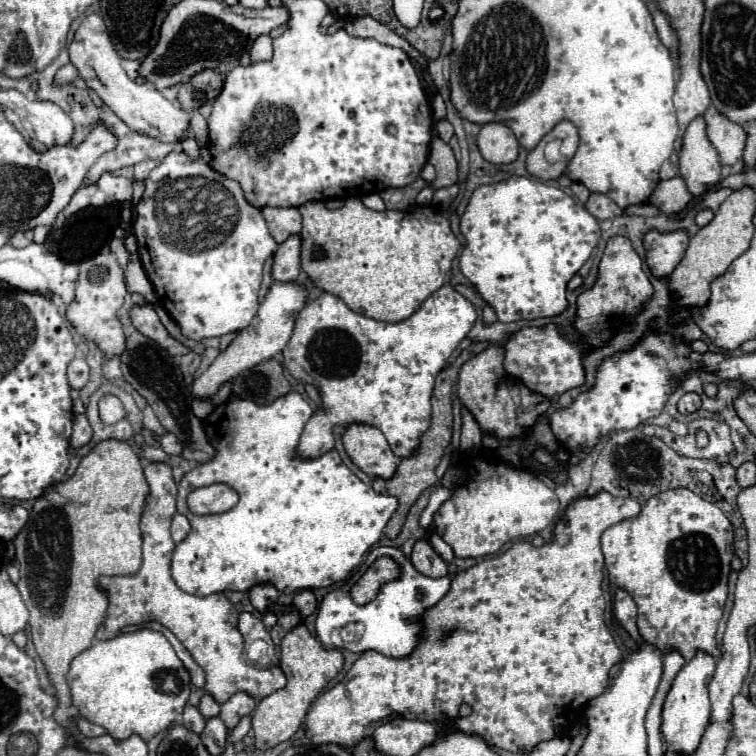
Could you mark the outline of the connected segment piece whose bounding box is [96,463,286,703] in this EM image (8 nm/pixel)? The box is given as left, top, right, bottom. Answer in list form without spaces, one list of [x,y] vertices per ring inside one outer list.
[[[148,463],[144,467],[150,495],[142,515],[142,567],[138,573],[122,577],[100,577],[98,587],[108,595],[106,619],[96,631],[96,639],[112,639],[120,633],[122,625],[158,621],[170,629],[180,643],[188,649],[192,659],[204,669],[204,690],[218,703],[228,701],[236,691],[246,691],[254,699],[266,697],[286,685],[286,675],[280,665],[268,669],[256,669],[244,661],[244,637],[238,631],[238,611],[222,593],[208,597],[194,597],[184,593],[170,577],[170,557],[174,541],[170,537],[170,521],[176,513],[178,485],[172,475],[172,467],[166,463]]]

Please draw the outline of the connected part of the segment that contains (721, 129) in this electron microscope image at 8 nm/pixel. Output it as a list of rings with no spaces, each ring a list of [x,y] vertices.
[[[712,105],[704,113],[706,125],[708,125],[708,137],[712,145],[718,149],[722,165],[732,165],[742,157],[742,151],[746,147],[748,133],[742,125],[736,125],[728,121],[722,113],[718,113]]]

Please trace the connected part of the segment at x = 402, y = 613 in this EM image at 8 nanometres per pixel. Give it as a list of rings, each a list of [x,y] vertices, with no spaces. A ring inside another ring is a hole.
[[[376,547],[372,551],[372,555],[364,563],[364,567],[370,565],[374,559],[386,555],[386,557],[392,557],[400,565],[400,577],[384,583],[374,601],[370,601],[366,605],[356,605],[350,597],[350,587],[364,573],[364,567],[362,567],[356,575],[352,575],[346,581],[344,587],[330,591],[322,599],[320,609],[318,609],[318,617],[316,617],[316,635],[326,649],[342,649],[344,647],[344,649],[354,651],[354,653],[364,653],[368,649],[374,649],[374,651],[384,653],[388,657],[410,655],[412,647],[416,647],[416,643],[418,643],[418,633],[422,629],[420,627],[422,611],[436,605],[444,597],[444,593],[450,587],[450,579],[448,577],[432,579],[432,577],[418,573],[412,567],[410,559],[406,559],[402,555],[402,551],[394,549],[394,547]],[[408,619],[412,619],[412,621],[408,621]]]

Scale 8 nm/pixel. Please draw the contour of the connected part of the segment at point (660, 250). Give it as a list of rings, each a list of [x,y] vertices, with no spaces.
[[[648,231],[644,235],[644,247],[648,251],[648,265],[654,275],[658,277],[668,277],[672,269],[680,263],[686,245],[688,245],[688,235],[684,231],[676,233],[658,233],[658,231]]]

